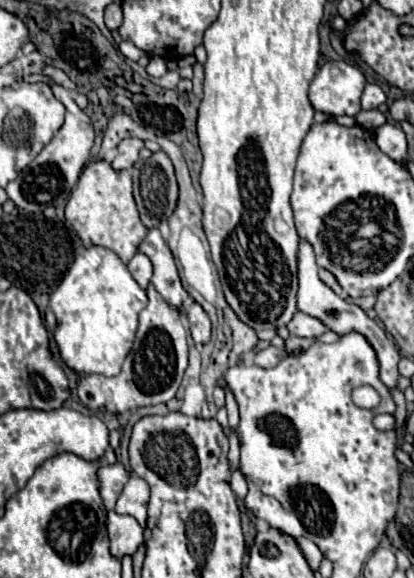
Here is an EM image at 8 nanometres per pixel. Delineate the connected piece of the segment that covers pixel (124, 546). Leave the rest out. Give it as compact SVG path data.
M114 510L108 512L108 536L110 550L116 558L122 558L124 554L134 554L144 542L140 524L132 516L122 516Z

